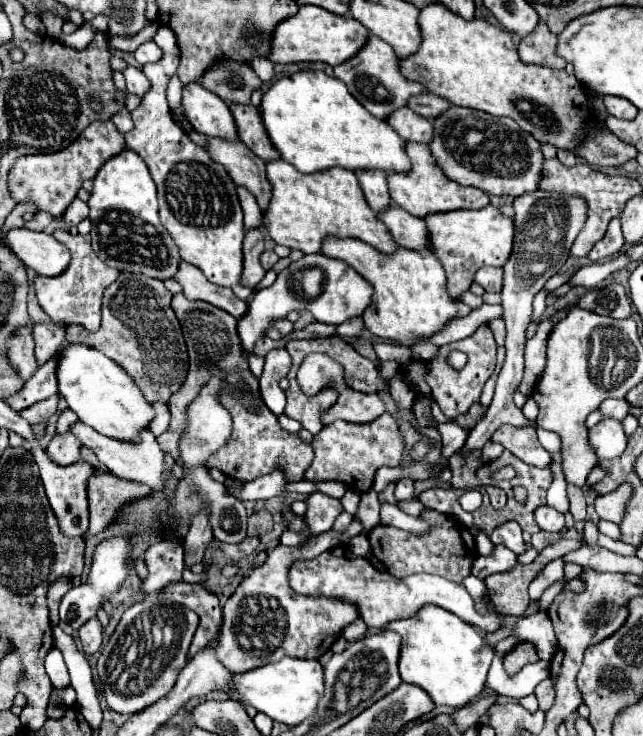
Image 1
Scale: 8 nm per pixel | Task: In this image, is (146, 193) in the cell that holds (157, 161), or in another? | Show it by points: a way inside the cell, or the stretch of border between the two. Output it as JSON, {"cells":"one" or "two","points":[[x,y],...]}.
{"cells":"two","points":[[127,148],[138,154],[148,166],[150,175],[157,187],[159,216],[162,225],[168,230],[176,245],[178,245],[183,260]]}

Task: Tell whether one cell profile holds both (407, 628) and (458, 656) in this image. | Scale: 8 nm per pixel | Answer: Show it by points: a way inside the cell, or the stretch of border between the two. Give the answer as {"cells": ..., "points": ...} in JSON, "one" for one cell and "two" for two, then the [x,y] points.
{"cells":"one","points":[[431,647]]}

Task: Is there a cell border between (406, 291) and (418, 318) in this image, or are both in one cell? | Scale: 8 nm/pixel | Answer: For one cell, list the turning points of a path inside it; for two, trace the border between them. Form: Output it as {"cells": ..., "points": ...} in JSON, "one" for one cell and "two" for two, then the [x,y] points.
{"cells":"one","points":[[412,305]]}

